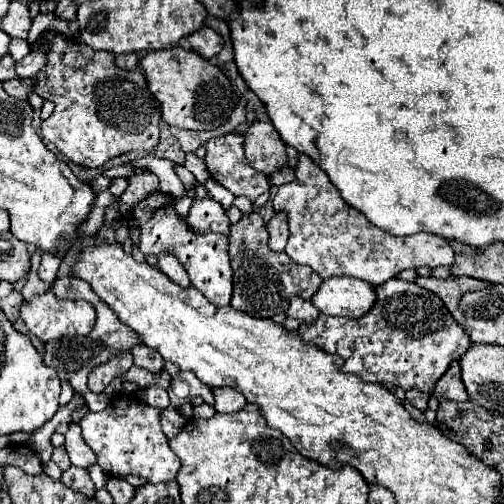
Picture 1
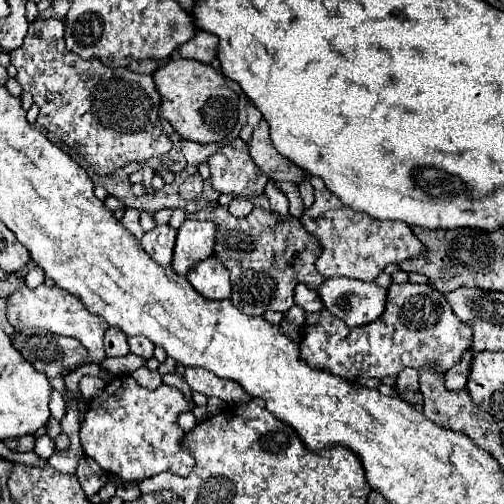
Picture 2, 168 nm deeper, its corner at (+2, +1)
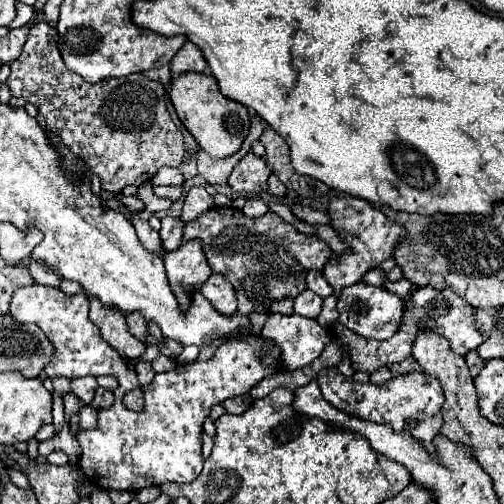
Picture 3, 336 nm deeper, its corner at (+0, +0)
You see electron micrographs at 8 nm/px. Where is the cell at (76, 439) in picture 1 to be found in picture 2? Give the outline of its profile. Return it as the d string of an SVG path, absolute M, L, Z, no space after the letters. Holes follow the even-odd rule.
M83 455L79 459L79 467L77 467L77 479L85 491L87 497L95 495L105 483L107 483L107 477L105 477L105 471L95 463L93 457L87 457Z

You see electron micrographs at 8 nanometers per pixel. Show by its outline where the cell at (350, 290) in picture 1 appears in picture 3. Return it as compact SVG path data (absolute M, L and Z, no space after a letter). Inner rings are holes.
M357 282L355 286L349 286L341 292L339 302L337 302L337 312L339 312L339 322L349 328L351 332L363 336L363 338L373 338L373 340L387 340L391 338L403 320L403 300L397 294L387 292L385 288L369 286Z

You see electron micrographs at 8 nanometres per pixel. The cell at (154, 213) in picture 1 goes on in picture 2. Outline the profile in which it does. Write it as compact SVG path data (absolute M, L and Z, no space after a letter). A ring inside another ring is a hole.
M209 255L207 259L193 265L187 273L187 281L207 299L229 299L231 297L229 273L215 255Z

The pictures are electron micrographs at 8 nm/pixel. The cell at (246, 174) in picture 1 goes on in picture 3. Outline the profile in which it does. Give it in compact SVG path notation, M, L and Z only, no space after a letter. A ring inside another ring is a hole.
M249 152L229 176L229 186L239 194L261 194L267 190L267 178L271 170L263 158Z

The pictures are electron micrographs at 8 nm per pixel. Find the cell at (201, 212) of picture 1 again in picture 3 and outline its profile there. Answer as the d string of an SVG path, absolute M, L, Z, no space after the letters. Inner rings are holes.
M185 242L177 252L165 254L165 270L171 290L179 300L181 312L189 308L191 294L199 290L201 284L211 276L201 242Z

